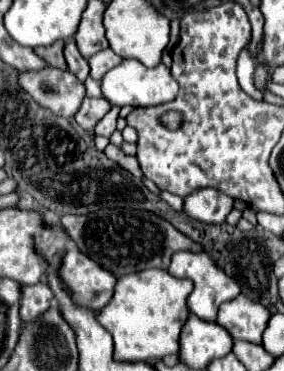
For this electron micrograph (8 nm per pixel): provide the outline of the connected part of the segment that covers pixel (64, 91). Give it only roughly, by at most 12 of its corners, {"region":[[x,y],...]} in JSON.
{"region":[[55,67],[21,73],[19,83],[41,107],[73,117],[85,85]]}

